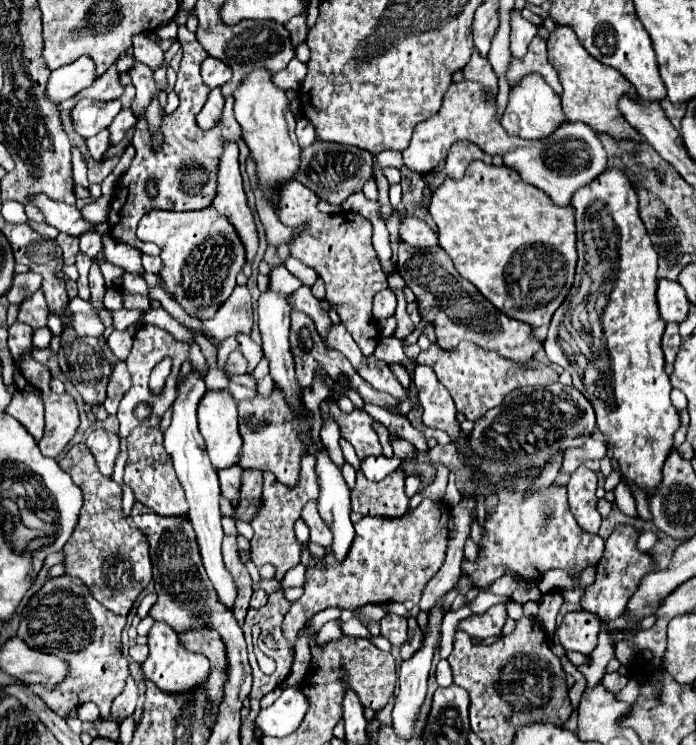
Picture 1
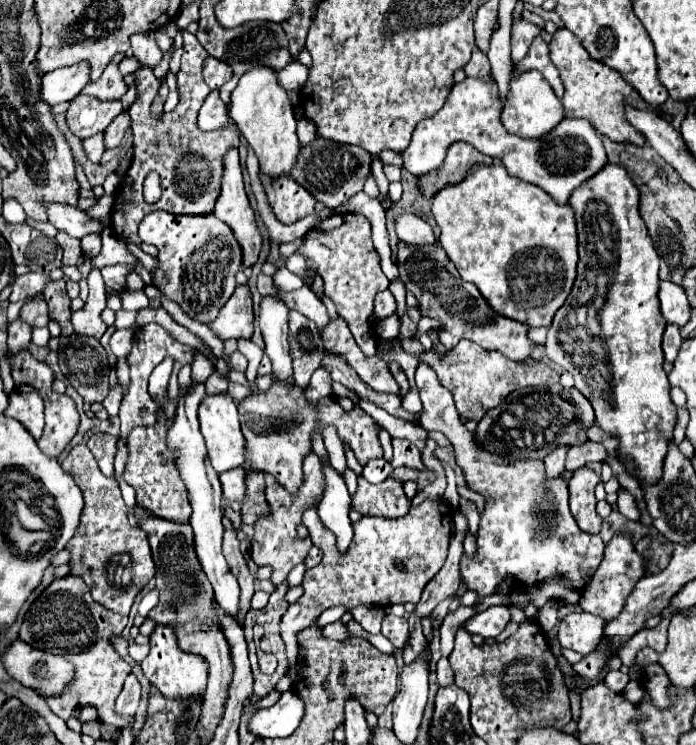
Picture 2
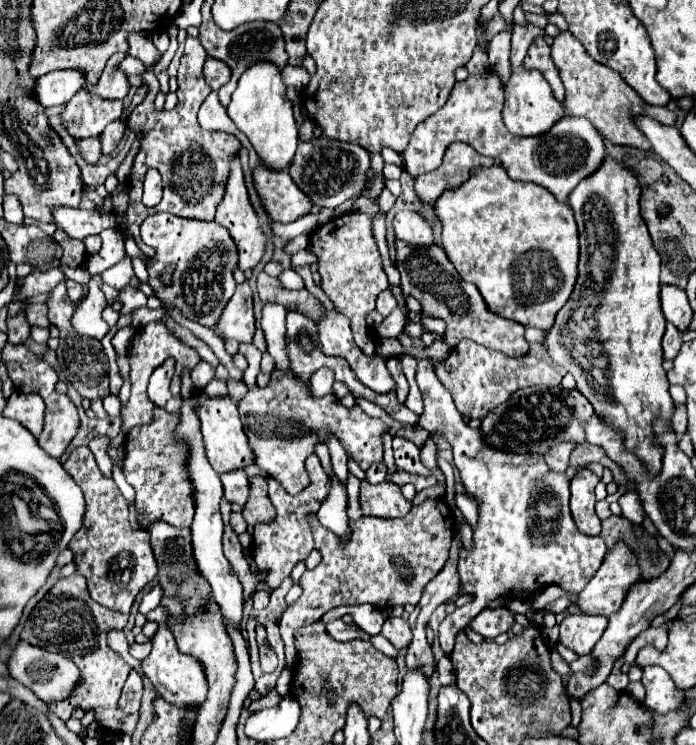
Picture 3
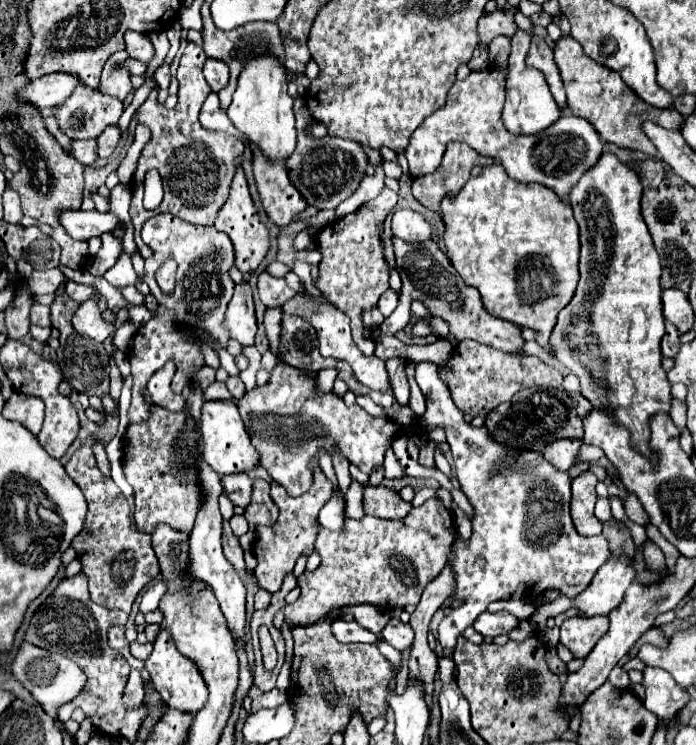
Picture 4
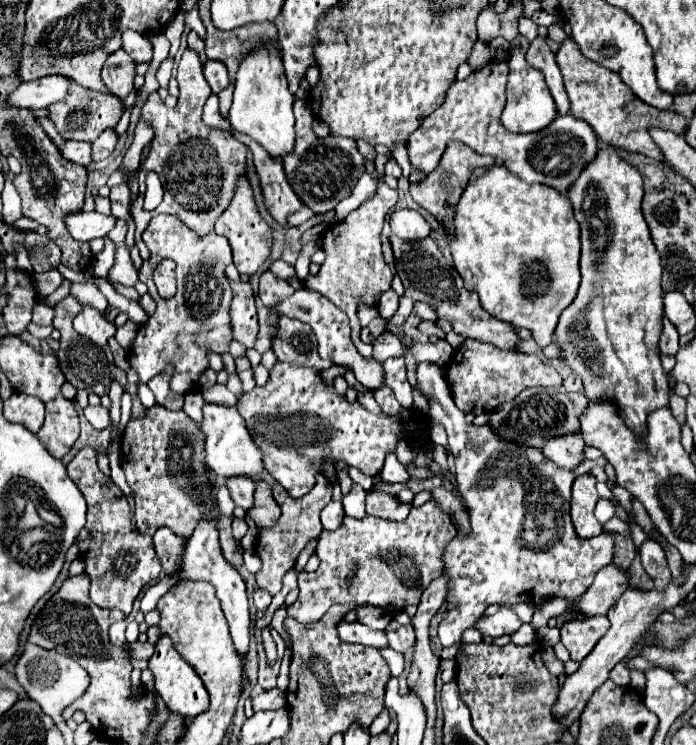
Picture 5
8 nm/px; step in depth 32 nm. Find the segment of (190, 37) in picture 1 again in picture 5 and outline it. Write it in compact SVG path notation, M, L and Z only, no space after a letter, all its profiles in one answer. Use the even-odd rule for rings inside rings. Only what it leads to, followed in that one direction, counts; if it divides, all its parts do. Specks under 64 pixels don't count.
M188 48L184 50L176 78L180 84L180 98L176 108L168 110L164 104L160 104L158 94L152 94L152 98L148 98L142 108L142 118L148 120L154 128L154 144L146 162L142 164L140 186L144 190L144 176L148 172L156 172L162 178L164 188L164 200L156 210L146 212L142 208L142 194L132 204L132 218L136 222L136 246L140 250L142 260L148 258L148 248L142 242L142 232L154 216L174 214L198 236L206 236L214 230L214 222L218 220L218 216L222 216L222 212L230 206L238 178L246 174L248 148L236 138L232 138L230 132L208 128L202 122L202 108L212 91L204 80L196 52Z

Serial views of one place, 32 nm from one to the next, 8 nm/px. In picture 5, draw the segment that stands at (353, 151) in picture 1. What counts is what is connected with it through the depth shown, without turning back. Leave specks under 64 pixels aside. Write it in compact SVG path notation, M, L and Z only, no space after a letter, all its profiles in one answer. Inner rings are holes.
M308 100L294 102L294 116L296 116L296 142L292 152L282 156L282 166L286 172L286 180L292 186L294 194L302 200L302 204L314 214L326 214L336 208L340 200L344 200L352 188L356 186L358 178L364 174L364 156L358 152L356 142L352 138L328 136L318 138L312 130L312 112L308 108Z

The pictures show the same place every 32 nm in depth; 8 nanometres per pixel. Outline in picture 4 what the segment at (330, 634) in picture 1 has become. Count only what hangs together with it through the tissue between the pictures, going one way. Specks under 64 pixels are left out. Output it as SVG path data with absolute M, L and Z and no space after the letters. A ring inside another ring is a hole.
M342 618L334 620L332 624L332 632L340 642L364 642L364 644L378 644L382 638L382 634L374 634L370 630L366 630L364 626L360 626L358 622L344 622Z

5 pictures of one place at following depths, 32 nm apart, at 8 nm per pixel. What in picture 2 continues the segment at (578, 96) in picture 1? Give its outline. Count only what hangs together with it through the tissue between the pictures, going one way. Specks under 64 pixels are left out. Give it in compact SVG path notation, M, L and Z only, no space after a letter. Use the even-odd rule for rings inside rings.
M562 28L552 36L550 60L560 70L560 78L562 78L562 84L566 88L564 98L562 98L566 116L568 118L586 118L602 136L608 136L614 142L628 142L628 144L634 144L634 146L648 146L646 138L628 122L626 110L624 110L626 106L632 106L636 110L656 112L666 122L672 120L672 116L666 110L662 110L660 106L646 104L640 98L640 94L616 70L592 60L588 56L588 52L584 50L584 46L580 44L580 40L568 28Z

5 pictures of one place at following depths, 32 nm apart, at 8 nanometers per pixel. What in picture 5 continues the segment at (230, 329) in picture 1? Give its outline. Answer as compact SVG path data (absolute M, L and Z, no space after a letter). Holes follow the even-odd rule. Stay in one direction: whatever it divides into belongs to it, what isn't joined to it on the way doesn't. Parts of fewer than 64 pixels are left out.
M230 282L232 284L232 328L234 340L254 348L258 336L258 316L254 306L254 292L250 282Z

